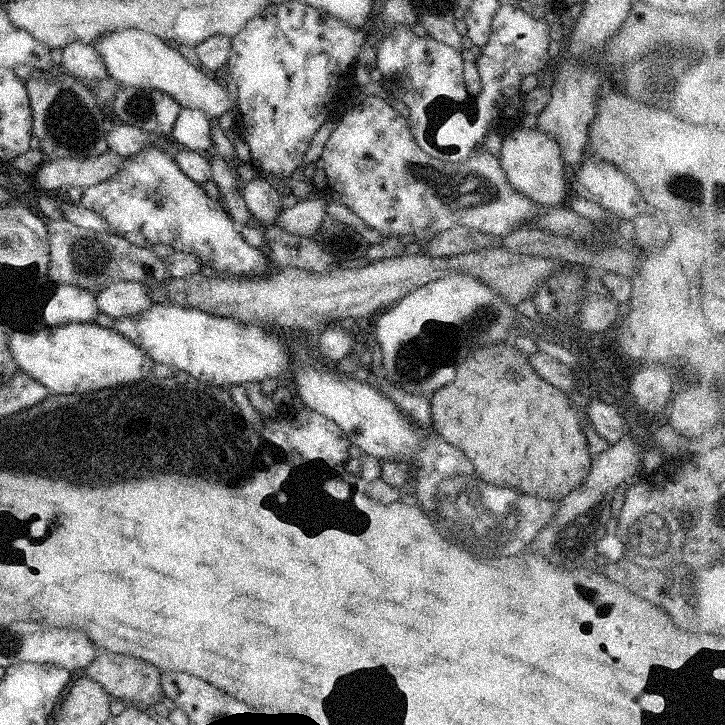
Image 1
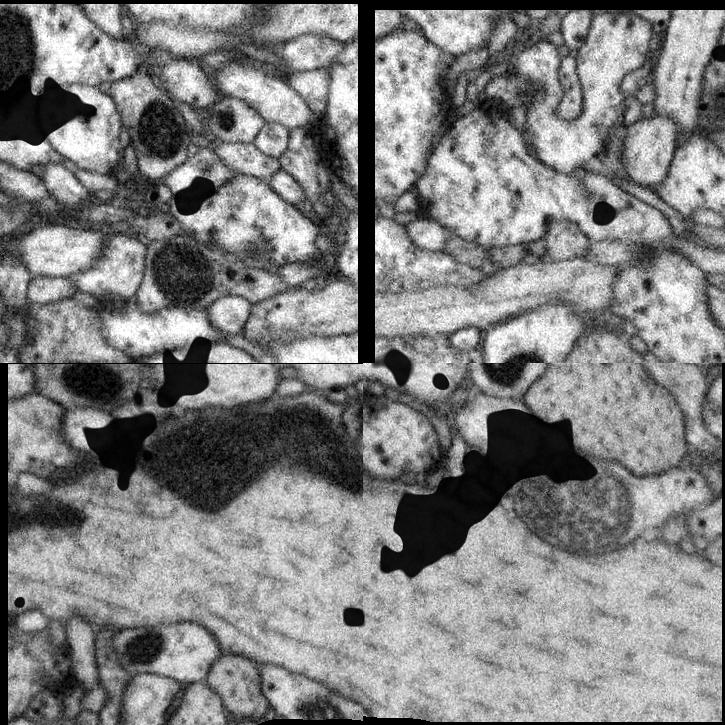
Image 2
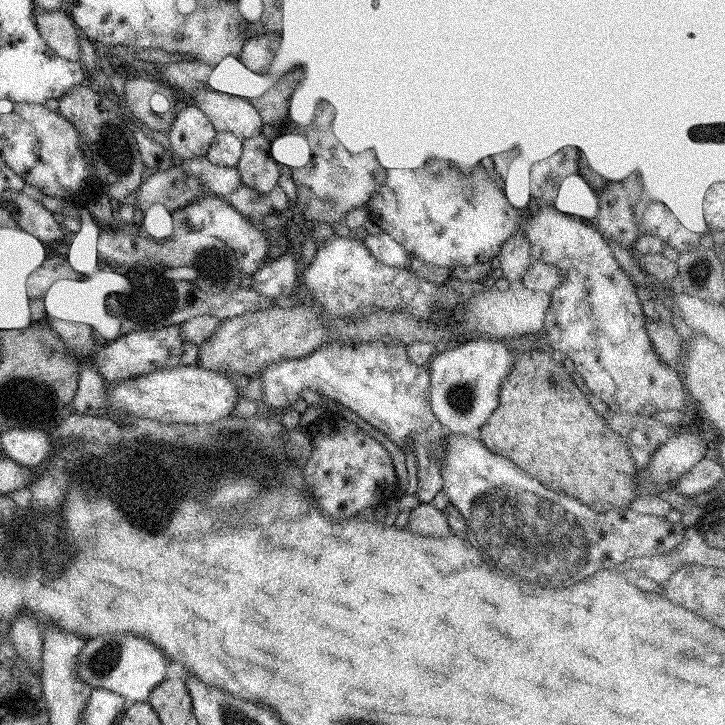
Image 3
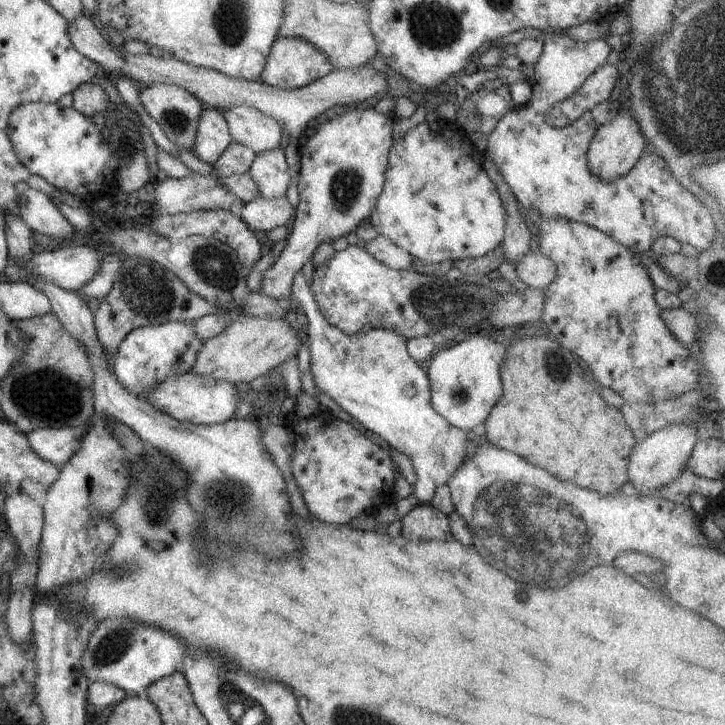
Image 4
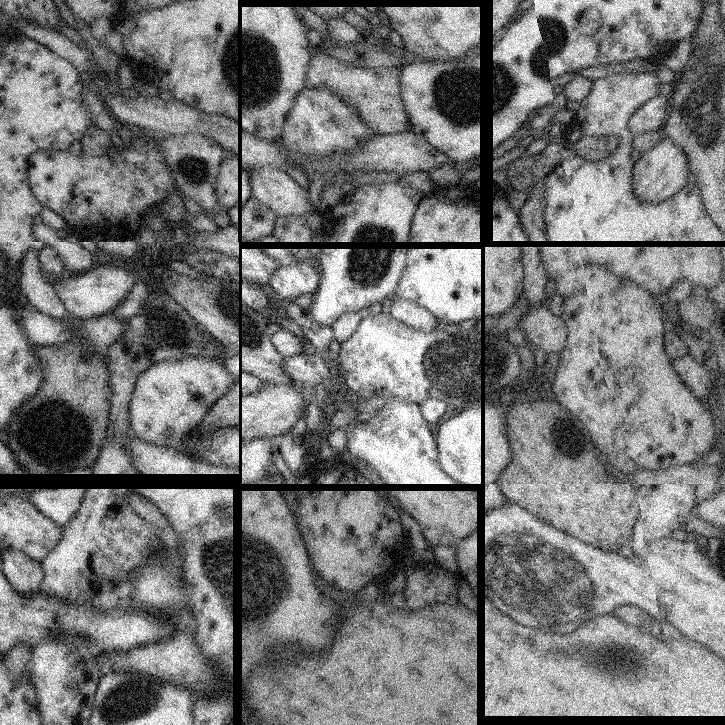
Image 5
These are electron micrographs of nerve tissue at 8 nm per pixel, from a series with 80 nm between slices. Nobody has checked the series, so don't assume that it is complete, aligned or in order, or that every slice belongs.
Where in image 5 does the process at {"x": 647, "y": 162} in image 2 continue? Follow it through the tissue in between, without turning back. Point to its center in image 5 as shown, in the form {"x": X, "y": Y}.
{"x": 660, "y": 174}

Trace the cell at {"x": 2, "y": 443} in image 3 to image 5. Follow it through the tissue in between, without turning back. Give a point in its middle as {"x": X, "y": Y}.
{"x": 59, "y": 503}

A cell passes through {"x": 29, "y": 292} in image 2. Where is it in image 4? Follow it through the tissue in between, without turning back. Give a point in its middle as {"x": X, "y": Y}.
{"x": 18, "y": 300}

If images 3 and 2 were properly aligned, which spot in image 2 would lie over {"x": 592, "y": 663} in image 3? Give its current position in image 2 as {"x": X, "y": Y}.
{"x": 637, "y": 633}

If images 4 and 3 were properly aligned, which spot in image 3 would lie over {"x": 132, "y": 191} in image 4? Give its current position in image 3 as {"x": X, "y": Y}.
{"x": 126, "y": 196}

